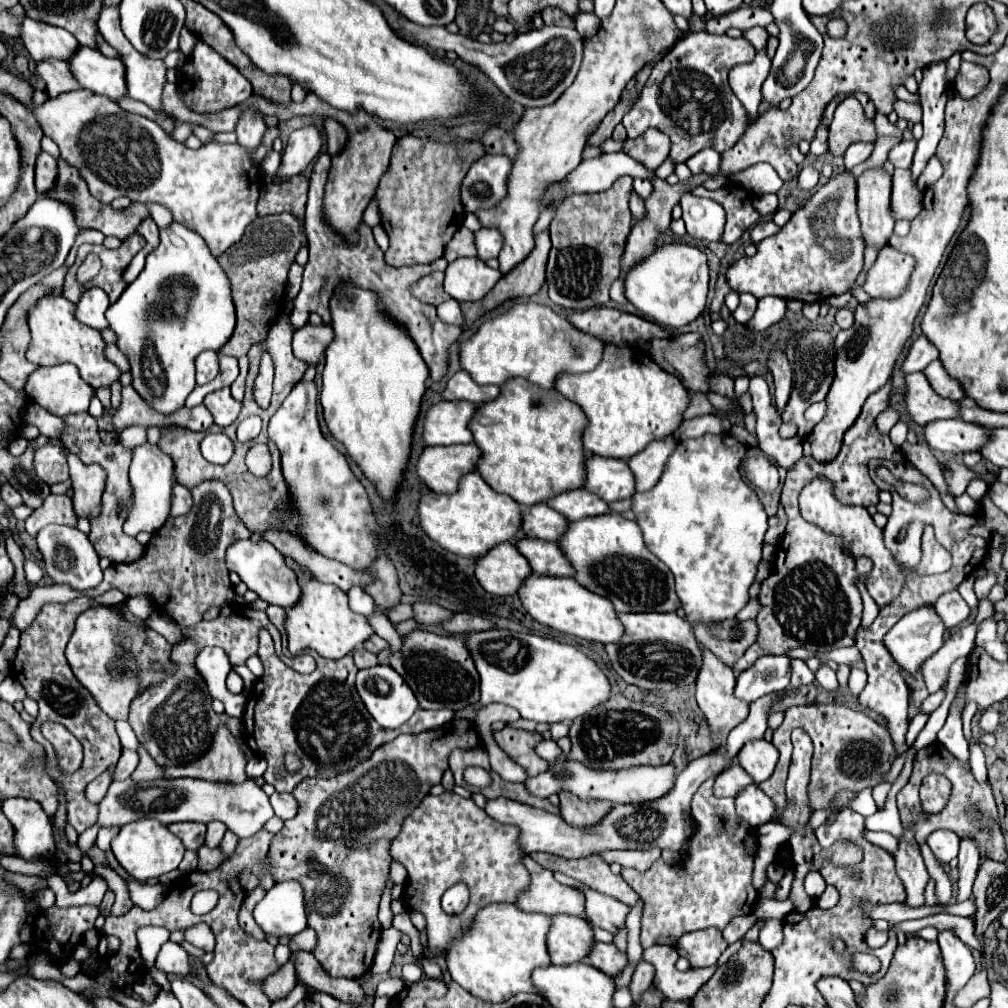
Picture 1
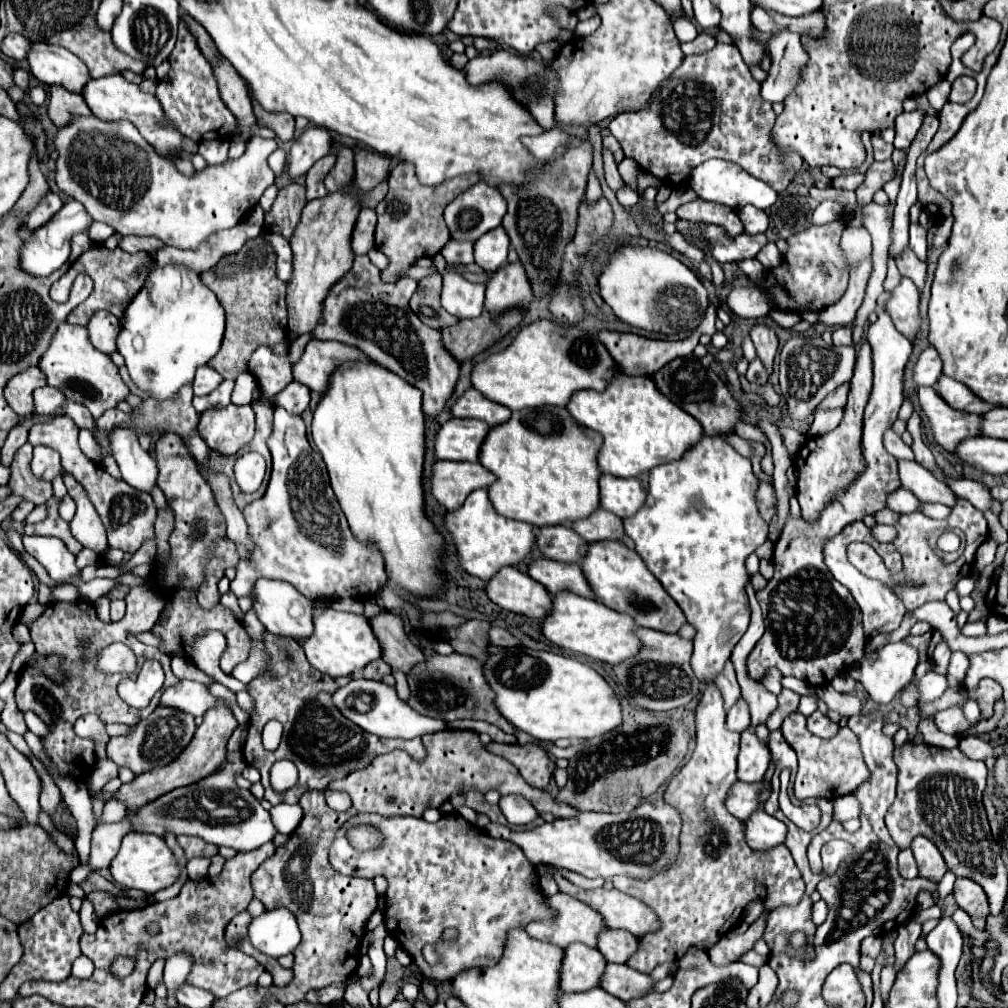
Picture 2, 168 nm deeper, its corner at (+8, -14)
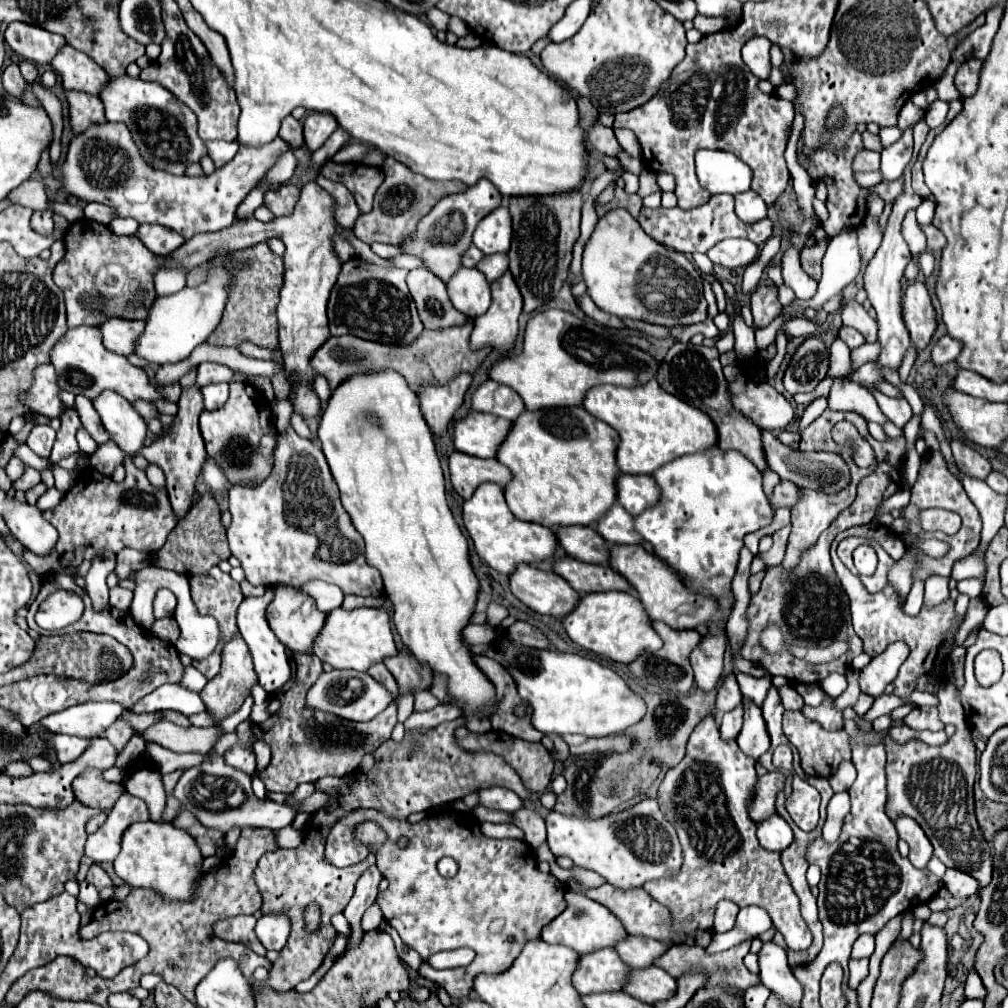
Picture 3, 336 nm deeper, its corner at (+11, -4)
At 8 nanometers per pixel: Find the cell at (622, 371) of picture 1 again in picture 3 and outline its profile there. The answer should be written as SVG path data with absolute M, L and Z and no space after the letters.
M655 380L645 386L621 388L621 386L597 386L585 396L583 408L607 422L621 436L617 448L617 464L623 474L653 474L657 468L671 460L709 450L717 444L717 428L709 416L691 404L677 400L673 394L661 390Z

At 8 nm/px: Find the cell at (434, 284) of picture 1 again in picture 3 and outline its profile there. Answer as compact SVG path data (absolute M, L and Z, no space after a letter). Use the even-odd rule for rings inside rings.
M415 268L407 276L409 292L417 304L419 318L427 330L443 330L451 326L463 326L465 314L457 312L447 296L447 288L427 268ZM435 306L441 306L441 312Z

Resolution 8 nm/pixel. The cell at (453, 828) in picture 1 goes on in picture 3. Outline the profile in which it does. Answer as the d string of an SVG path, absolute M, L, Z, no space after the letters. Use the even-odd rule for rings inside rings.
M357 810L339 820L327 838L327 848L325 856L333 866L353 866L361 860L367 858L371 848L355 838L355 828L363 822L375 822L383 828L387 834L385 844L381 844L375 850L377 856L377 868L381 870L383 878L389 880L389 888L379 892L377 904L383 910L385 920L399 932L401 940L419 952L423 958L423 964L419 968L419 974L447 990L447 994L453 1000L467 998L469 992L473 990L473 980L479 974L501 974L511 968L513 960L519 956L521 948L529 940L541 938L541 930L549 924L549 920L555 920L565 908L565 886L553 876L553 874L543 874L537 868L537 858L535 850L523 842L523 840L495 840L487 838L479 830L479 820L469 814L469 812L445 812L445 814L435 814L427 816L417 824L409 824L407 820L389 820L387 816L381 816L377 810ZM401 836L409 838L407 848L399 848L397 840ZM443 856L451 856L459 870L453 878L443 878L437 872L437 860ZM467 946L475 950L475 960L465 966L465 968L449 968L449 970L435 970L429 966L429 956L441 950L455 950Z

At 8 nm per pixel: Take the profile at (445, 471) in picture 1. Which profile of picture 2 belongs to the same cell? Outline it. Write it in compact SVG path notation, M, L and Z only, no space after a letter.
M438 460L432 466L430 492L446 510L456 510L464 504L472 490L488 488L492 482L494 474L478 462Z

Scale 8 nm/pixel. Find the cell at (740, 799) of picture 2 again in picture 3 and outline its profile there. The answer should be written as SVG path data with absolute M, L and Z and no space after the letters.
M775 770L775 772L767 772L765 776L759 778L757 782L757 792L755 792L755 798L753 798L753 804L751 804L751 818L753 822L761 822L761 820L767 820L769 816L777 814L775 810L775 800L777 800L777 794L785 788L785 774Z

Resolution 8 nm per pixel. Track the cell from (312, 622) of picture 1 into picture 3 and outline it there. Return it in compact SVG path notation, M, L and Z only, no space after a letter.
M335 608L329 612L323 632L317 636L313 644L313 652L321 662L331 664L333 668L367 672L371 664L397 654L391 634L389 614L383 608L355 608L349 612L343 608Z

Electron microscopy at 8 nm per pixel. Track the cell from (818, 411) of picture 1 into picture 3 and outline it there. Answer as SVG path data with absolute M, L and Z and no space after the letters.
M875 342L875 344L863 344L863 346L859 346L859 348L855 348L853 352L851 352L851 362L853 362L853 368L859 368L861 364L865 364L865 362L869 362L869 360L873 360L877 354L879 354L879 344Z

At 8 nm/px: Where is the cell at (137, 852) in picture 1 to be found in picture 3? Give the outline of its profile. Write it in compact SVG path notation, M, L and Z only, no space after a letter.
M147 820L131 824L125 830L121 852L115 858L115 872L125 884L133 888L149 888L169 902L189 902L195 896L195 884L203 876L201 862L203 854L193 836L181 828L175 828L173 824Z

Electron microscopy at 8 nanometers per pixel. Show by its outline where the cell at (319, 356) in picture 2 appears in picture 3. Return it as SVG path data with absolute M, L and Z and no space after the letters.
M467 320L461 328L445 328L445 330L423 330L411 344L381 344L363 340L357 336L333 336L329 338L313 356L311 364L317 374L325 376L335 390L343 380L349 380L357 374L369 374L369 372L381 372L381 370L395 370L399 372L413 392L419 392L425 386L439 386L447 384L461 372L473 374L485 356L491 352L491 348L483 348L477 352L471 352L469 348L469 336L473 330L473 320Z

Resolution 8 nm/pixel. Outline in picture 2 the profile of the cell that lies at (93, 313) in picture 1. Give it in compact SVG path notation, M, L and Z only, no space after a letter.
M98 310L92 314L88 326L88 340L104 354L116 350L116 334L120 332L120 320L106 310Z

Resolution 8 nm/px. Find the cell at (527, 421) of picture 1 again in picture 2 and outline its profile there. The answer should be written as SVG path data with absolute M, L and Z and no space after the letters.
M540 406L514 410L506 422L488 430L478 458L496 476L496 482L488 486L494 510L538 528L586 518L598 508L600 500L598 478L602 472L596 466L598 448L600 434L580 426L566 408Z

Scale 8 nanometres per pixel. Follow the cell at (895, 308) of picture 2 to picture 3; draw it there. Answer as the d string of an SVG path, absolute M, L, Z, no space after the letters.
M921 282L909 284L903 294L903 320L911 332L911 342L917 350L927 348L937 328L937 314L931 296Z

